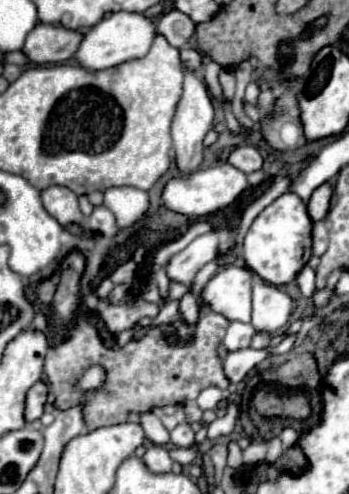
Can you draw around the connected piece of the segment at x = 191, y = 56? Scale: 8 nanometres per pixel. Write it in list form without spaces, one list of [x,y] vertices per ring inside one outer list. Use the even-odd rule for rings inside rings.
[[[182,49],[180,59],[182,59],[184,67],[190,71],[196,71],[202,65],[202,55],[196,49]]]

